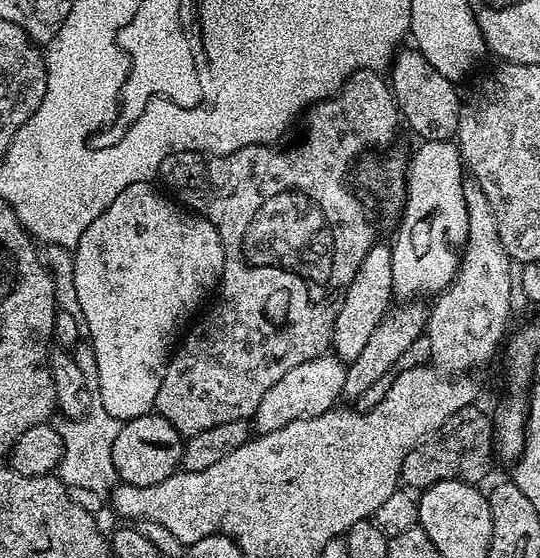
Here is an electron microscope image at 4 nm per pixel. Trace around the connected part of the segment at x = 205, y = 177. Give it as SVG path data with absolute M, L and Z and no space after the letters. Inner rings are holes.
M363 69L357 73L351 73L348 76L348 82L341 87L339 93L335 93L327 101L320 101L317 105L311 106L299 118L291 136L279 143L242 147L233 153L221 152L220 157L212 157L216 155L209 155L204 151L171 153L162 163L158 177L159 180L164 180L163 188L173 198L183 202L189 210L204 216L211 225L215 225L224 246L224 270L220 272L218 292L215 294L216 302L212 306L209 304L207 306L208 314L204 318L201 316L183 334L182 340L175 346L172 356L168 358L166 375L162 375L162 387L158 387L155 412L159 413L162 419L166 419L166 423L170 423L170 427L174 427L180 432L181 437L185 439L193 437L198 435L198 431L206 431L206 427L218 427L218 423L234 423L255 418L258 403L262 403L262 395L266 395L266 391L270 391L270 387L274 387L274 383L278 383L278 379L282 379L282 375L286 375L286 371L294 371L294 367L299 367L301 363L310 363L310 359L325 356L329 352L334 331L334 319L338 315L340 300L343 299L345 291L350 287L362 259L366 259L366 251L370 251L370 247L374 243L372 225L368 222L368 217L364 214L359 199L348 190L348 185L344 182L348 177L348 164L352 160L355 162L361 154L368 151L363 151L363 149L368 149L371 145L388 144L396 133L396 121L398 125L396 98L392 95L389 82L385 78L383 81L380 77L383 76L375 69ZM268 199L274 199L274 213L266 213L266 217L260 221L260 225L256 225L256 235L248 235L248 247L240 247L246 223L256 213L256 207L264 205L264 201L268 201Z

